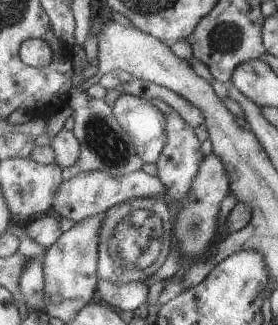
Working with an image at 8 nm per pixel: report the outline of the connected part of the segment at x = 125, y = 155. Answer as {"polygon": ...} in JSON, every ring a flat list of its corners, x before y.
{"polygon":[[80,83,69,91,69,105,74,110,74,135,80,142,80,157,74,165,62,170,64,180,70,180,80,173,88,171,103,171,108,177,126,177,130,173,142,170,144,161,138,155,132,139,118,123,113,112,113,106,103,99,91,98,86,94,85,85]]}

